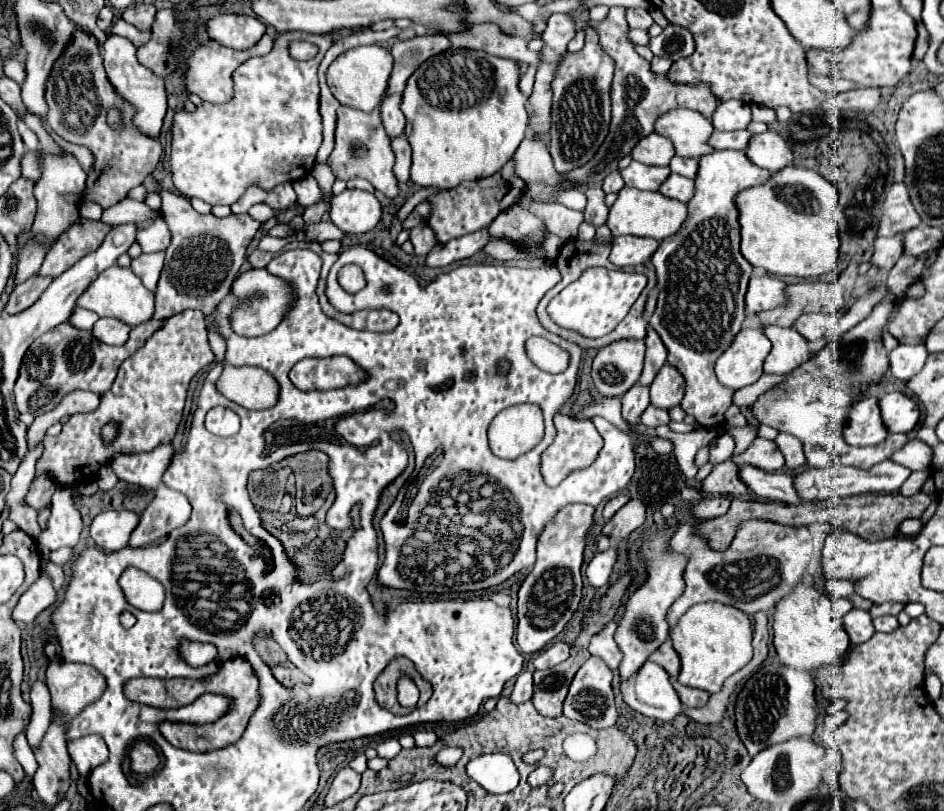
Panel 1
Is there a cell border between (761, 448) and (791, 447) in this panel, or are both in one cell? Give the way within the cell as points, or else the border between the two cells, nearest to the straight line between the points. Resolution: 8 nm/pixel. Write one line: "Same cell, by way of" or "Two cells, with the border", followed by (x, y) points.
Two cells, with the border (775, 440), (775, 442), (779, 445), (780, 451), (784, 454), (785, 469)

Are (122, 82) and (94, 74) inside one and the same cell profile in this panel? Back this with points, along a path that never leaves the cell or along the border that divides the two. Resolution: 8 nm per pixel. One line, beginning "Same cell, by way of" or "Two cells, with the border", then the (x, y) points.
Two cells, with the border (101, 48), (103, 66), (110, 80), (111, 88), (114, 88), (115, 94), (121, 100), (127, 101), (127, 104), (134, 108)

